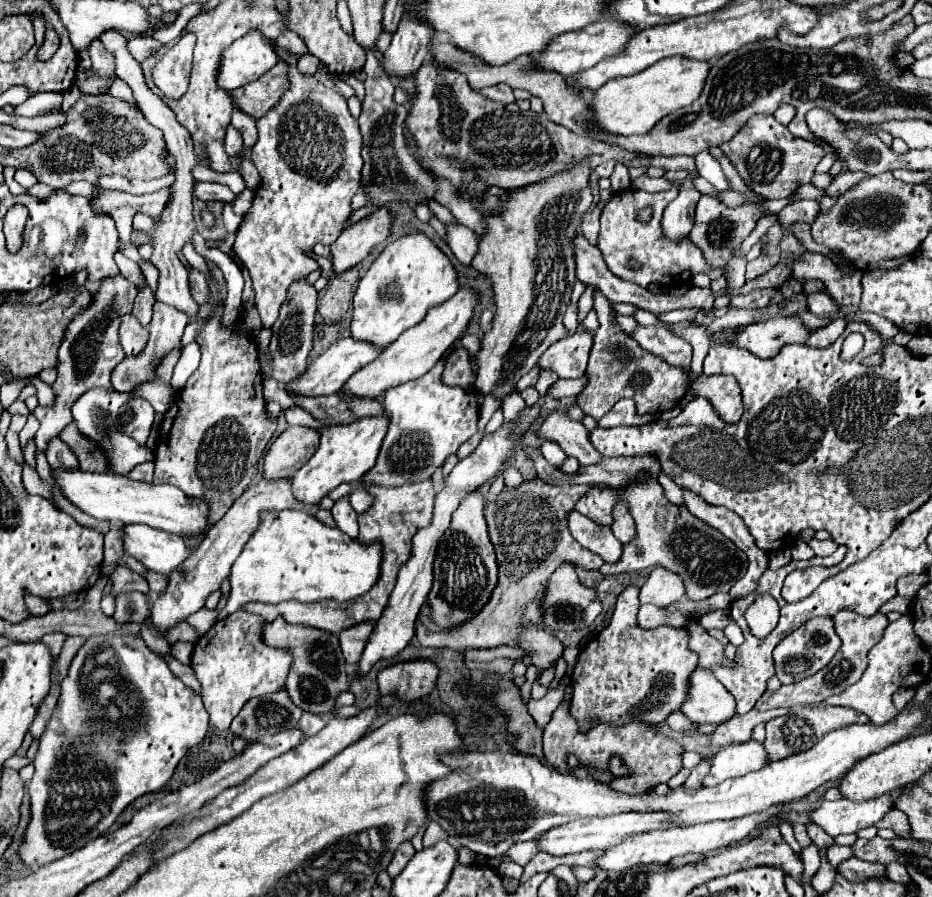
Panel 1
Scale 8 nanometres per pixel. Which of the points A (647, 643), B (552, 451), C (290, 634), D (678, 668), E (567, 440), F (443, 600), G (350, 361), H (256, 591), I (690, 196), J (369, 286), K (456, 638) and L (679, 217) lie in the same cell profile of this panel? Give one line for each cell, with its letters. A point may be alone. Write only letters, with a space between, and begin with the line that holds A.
A D
B
C
E
F
G
H
I L
J
K

